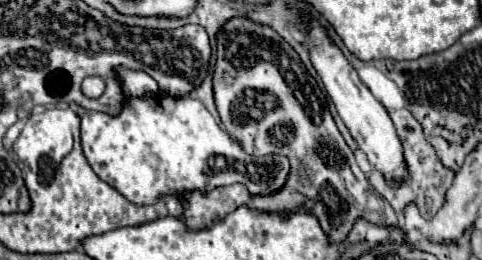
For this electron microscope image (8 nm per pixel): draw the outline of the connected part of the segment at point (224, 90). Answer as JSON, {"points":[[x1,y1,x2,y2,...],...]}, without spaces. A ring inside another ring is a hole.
{"points":[[235,16,217,32,216,47,213,91,225,130,239,140,251,156,287,156,291,170,285,186,271,196,253,196,243,184,183,194,181,202,187,228,205,228,241,204,267,212,285,212,287,208,297,210,305,206,319,218,331,240,345,240,357,216,379,222,379,226,397,222,391,204,375,192,367,176,355,166,353,152,333,122,323,90,307,72,297,52,271,26],[319,200,321,210,313,210,319,206]]}

